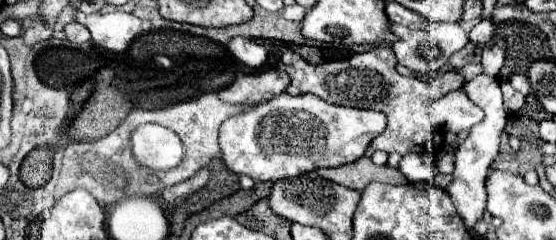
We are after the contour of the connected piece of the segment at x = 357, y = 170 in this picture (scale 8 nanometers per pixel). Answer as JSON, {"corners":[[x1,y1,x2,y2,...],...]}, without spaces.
{"corners":[[361,157,351,165,341,165,335,169,317,169,317,175,323,179,329,179,333,183,339,183,349,189,365,189,367,183,379,181,379,183,389,183,389,185,403,185,407,183,405,175,399,169,393,169,389,165,375,165,369,157]]}

